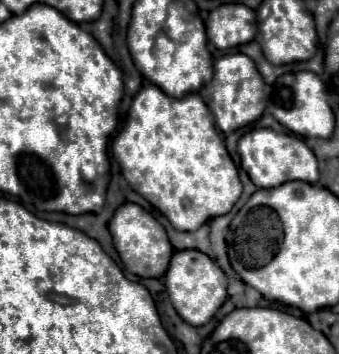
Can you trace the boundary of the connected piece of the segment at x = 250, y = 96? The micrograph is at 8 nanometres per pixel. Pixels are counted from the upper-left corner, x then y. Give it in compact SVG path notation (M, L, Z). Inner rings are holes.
M226 54L216 60L214 64L214 94L210 100L210 110L214 114L216 126L224 132L230 134L242 126L248 126L256 122L262 112L264 112L264 82L254 66L254 62L244 56L244 54Z

